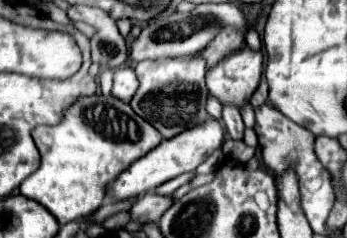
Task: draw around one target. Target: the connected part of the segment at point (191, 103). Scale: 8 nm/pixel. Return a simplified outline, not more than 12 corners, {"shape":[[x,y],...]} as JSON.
{"shape":[[202,57],[140,61],[130,107],[164,139],[202,125]]}

